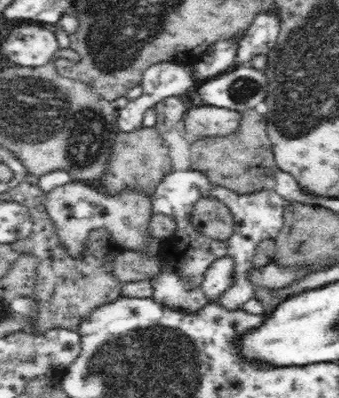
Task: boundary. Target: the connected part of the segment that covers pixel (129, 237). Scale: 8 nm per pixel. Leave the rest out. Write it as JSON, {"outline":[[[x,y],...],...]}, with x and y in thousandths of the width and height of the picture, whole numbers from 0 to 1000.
{"outline":[[[212,455],[159,472],[153,482],[130,485],[127,510],[162,563],[168,598],[192,618],[189,633],[224,648],[254,628],[257,595],[280,573],[313,573],[363,628],[401,631],[407,623],[431,623],[437,608],[454,601],[437,578],[451,538],[445,500],[442,490],[425,490],[398,472],[322,492],[283,482],[242,455]]]}

